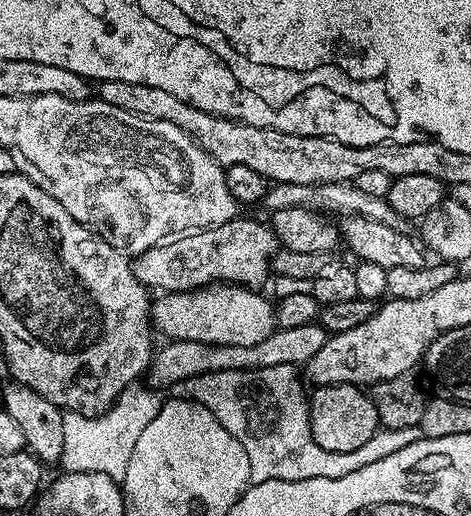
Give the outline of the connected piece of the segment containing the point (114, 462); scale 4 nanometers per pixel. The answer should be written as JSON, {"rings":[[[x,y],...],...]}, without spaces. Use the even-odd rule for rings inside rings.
{"rings":[[[142,382],[130,384],[118,395],[116,402],[99,416],[81,416],[75,412],[63,412],[64,450],[61,467],[67,472],[108,474],[108,478],[121,481],[128,470],[128,458],[132,458],[132,446],[144,431],[144,426],[160,414],[164,403],[163,389],[158,386],[145,388]]]}

